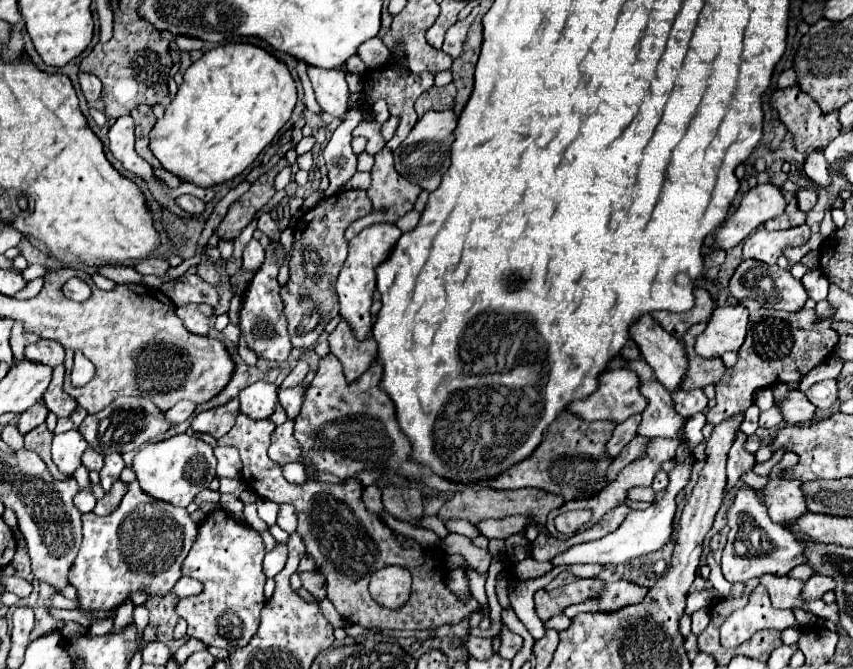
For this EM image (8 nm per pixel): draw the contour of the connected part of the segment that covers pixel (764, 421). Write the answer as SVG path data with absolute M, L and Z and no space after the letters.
M773 406L767 411L760 413L758 424L762 428L771 428L779 426L783 421L782 413L778 406Z

